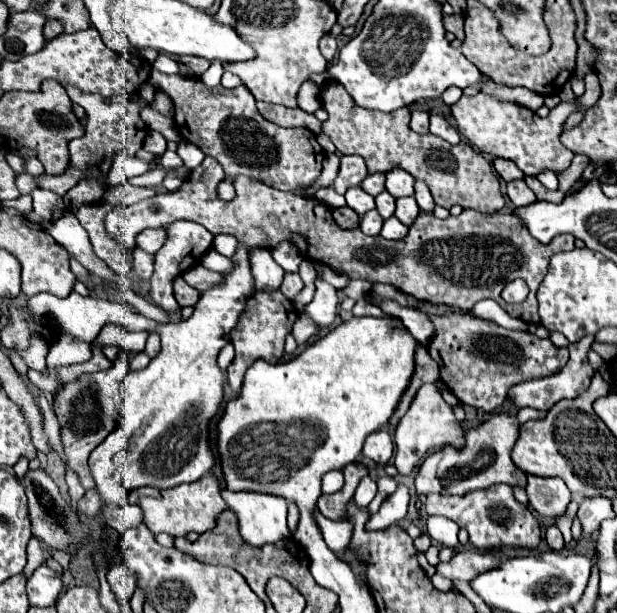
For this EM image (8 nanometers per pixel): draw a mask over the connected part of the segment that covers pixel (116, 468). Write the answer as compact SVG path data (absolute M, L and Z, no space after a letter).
M241 243L235 255L231 257L233 269L223 275L221 285L215 285L205 293L201 293L201 299L187 321L159 325L161 351L157 353L157 357L153 357L145 369L129 371L125 375L121 383L121 395L123 395L121 421L117 429L109 433L105 441L99 443L89 457L89 467L95 477L97 491L105 505L119 505L123 497L135 487L151 485L157 489L169 489L179 483L193 483L201 479L215 465L215 453L209 447L207 427L211 419L219 413L223 403L225 373L221 373L217 365L217 355L229 343L229 333L233 331L233 325L237 325L241 313L245 311L245 301L255 291L253 287L255 281L249 267L249 251L251 249Z

